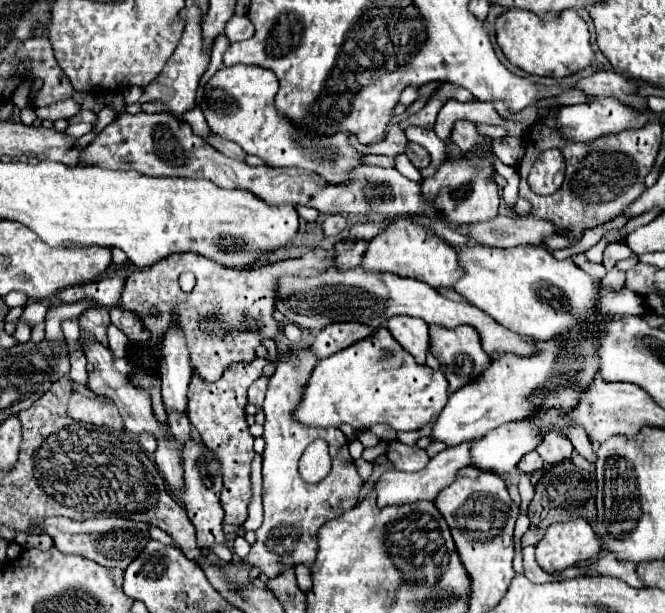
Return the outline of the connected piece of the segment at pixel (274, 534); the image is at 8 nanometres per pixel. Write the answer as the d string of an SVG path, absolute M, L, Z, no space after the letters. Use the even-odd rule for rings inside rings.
M302 347L298 355L288 357L284 363L276 365L274 375L270 377L270 385L264 399L264 521L256 529L256 541L252 543L250 553L244 557L244 563L250 569L260 569L268 577L280 575L286 567L304 563L310 567L316 557L316 533L318 529L330 521L340 517L344 511L352 509L358 499L358 491L362 487L362 479L354 467L354 459L348 453L348 439L340 429L310 429L298 425L298 421L290 419L290 409L298 405L298 397L302 397L302 385L306 385L306 377L310 377L310 369L314 369L316 361L310 357L310 349ZM314 437L324 437L330 443L332 471L316 485L308 485L302 481L298 473L298 459L304 449L314 441ZM282 563L284 567L278 567Z

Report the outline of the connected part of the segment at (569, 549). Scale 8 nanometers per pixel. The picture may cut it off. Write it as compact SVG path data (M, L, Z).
M586 519L552 523L536 545L536 561L546 573L562 571L580 561L594 559L600 541Z

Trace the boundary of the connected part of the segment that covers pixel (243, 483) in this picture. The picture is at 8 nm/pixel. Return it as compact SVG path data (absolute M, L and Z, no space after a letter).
M254 359L250 363L232 365L216 383L206 383L198 375L190 381L190 405L188 419L192 427L198 431L200 441L218 455L222 467L222 507L226 511L226 525L242 525L248 517L246 505L250 501L250 461L254 457L254 437L248 433L246 425L246 391L248 387L262 375L268 359Z

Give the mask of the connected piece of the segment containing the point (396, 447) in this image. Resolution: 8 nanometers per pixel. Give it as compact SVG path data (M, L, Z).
M392 441L388 447L388 459L394 463L396 469L404 469L404 471L418 471L424 469L428 463L428 455L424 449L420 449L418 445L404 445L400 441Z

